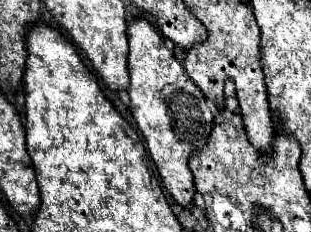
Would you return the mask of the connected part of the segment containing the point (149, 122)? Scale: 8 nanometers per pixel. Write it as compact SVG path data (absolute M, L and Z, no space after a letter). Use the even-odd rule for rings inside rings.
M136 17L128 23L128 73L130 73L130 111L138 123L140 133L146 139L150 157L162 175L162 183L168 193L184 207L192 205L194 181L188 169L188 157L206 145L212 129L212 111L202 91L186 75L184 67L172 51L164 45L160 33L146 17Z

